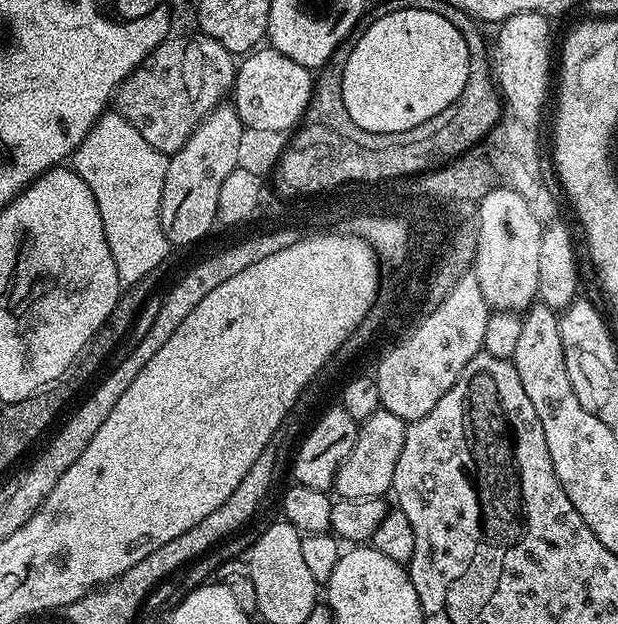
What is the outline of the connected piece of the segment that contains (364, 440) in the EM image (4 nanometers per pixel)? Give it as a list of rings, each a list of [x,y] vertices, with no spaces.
[[[382,409],[362,420],[355,432],[353,449],[349,449],[349,457],[345,457],[335,470],[334,494],[340,499],[377,499],[386,496],[391,491],[393,469],[397,469],[397,457],[401,457],[406,432],[405,420]]]

